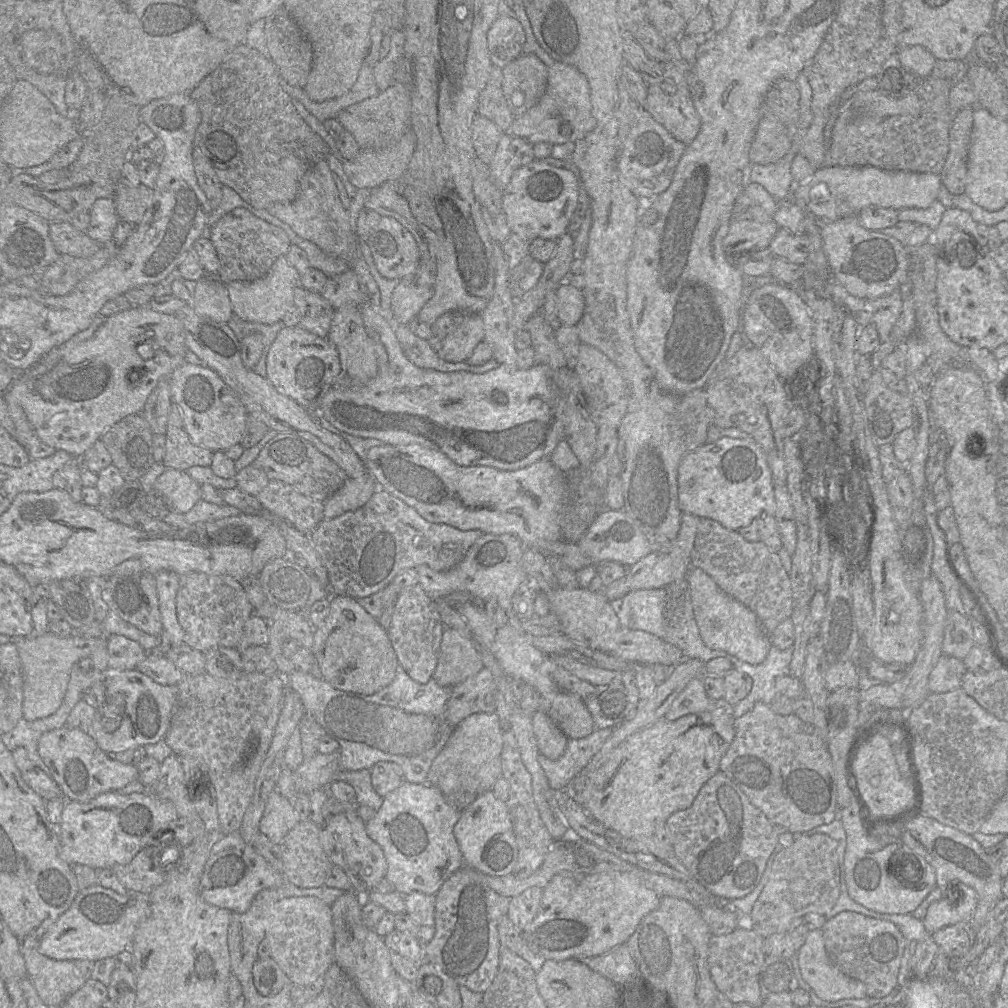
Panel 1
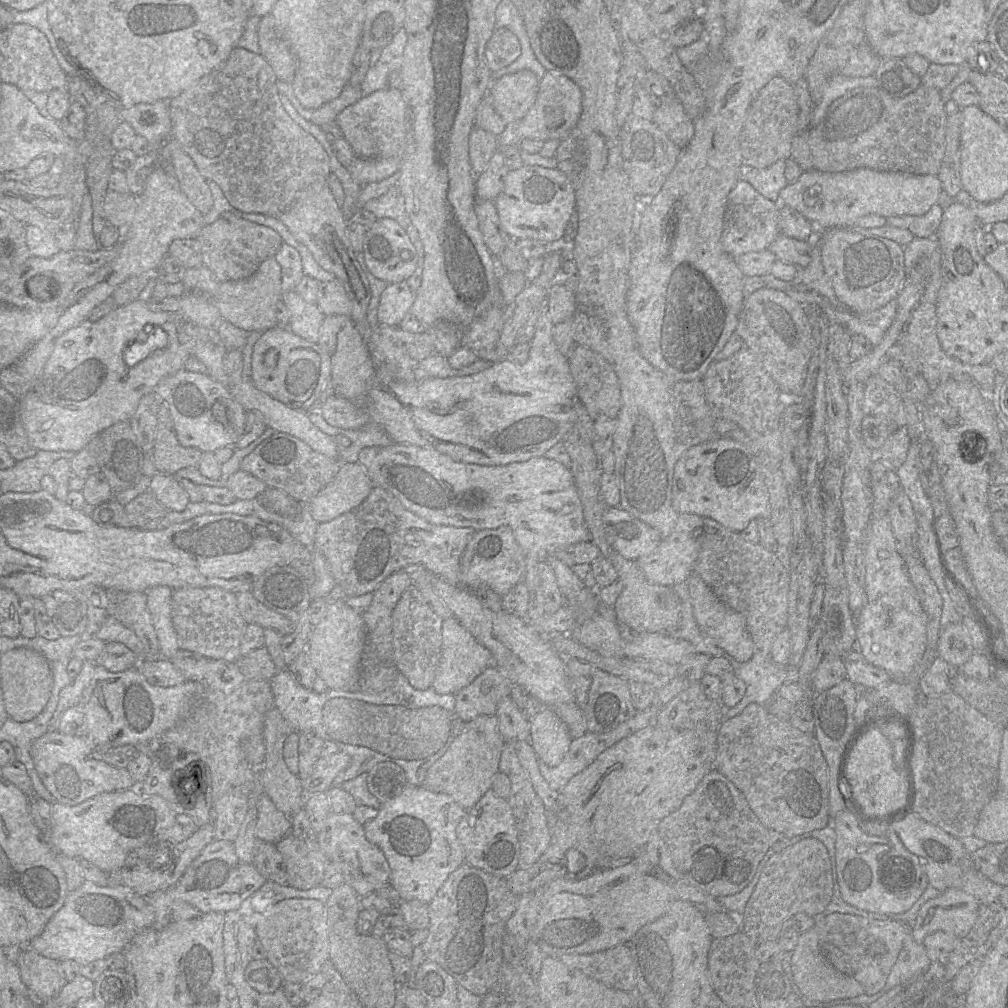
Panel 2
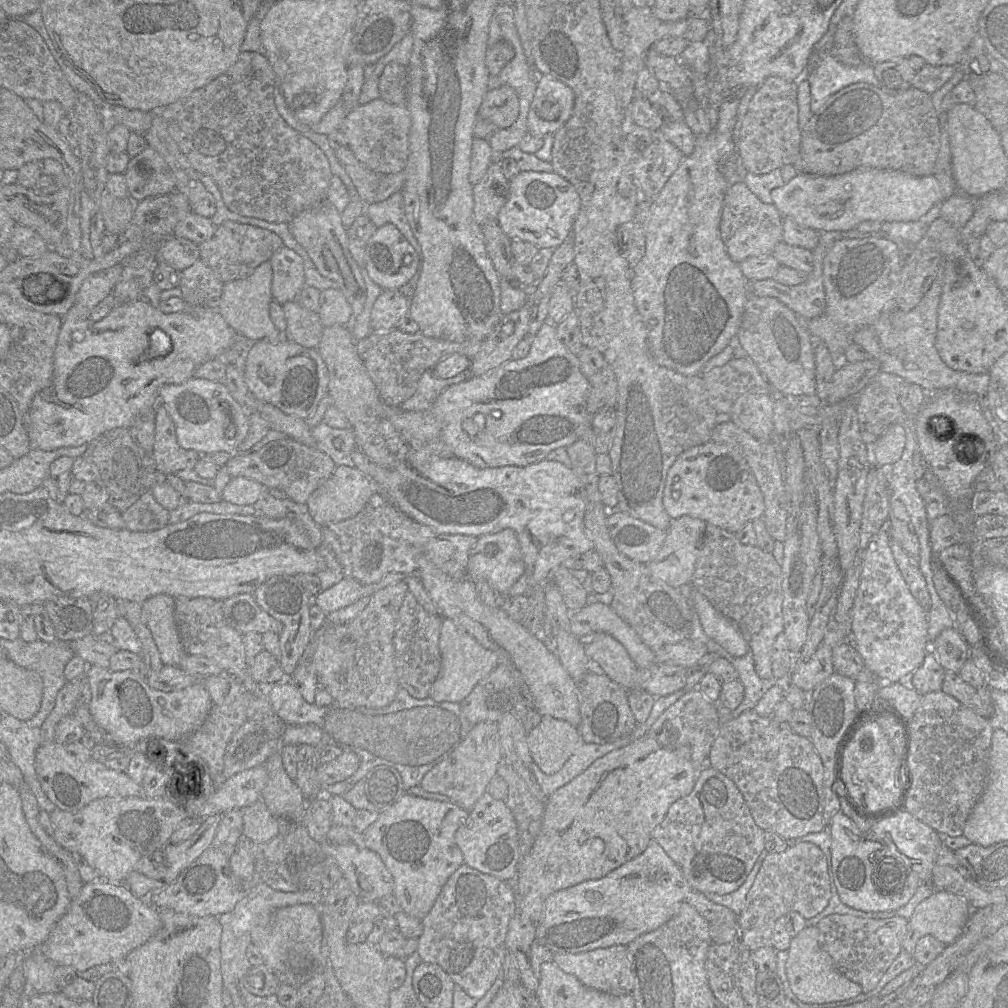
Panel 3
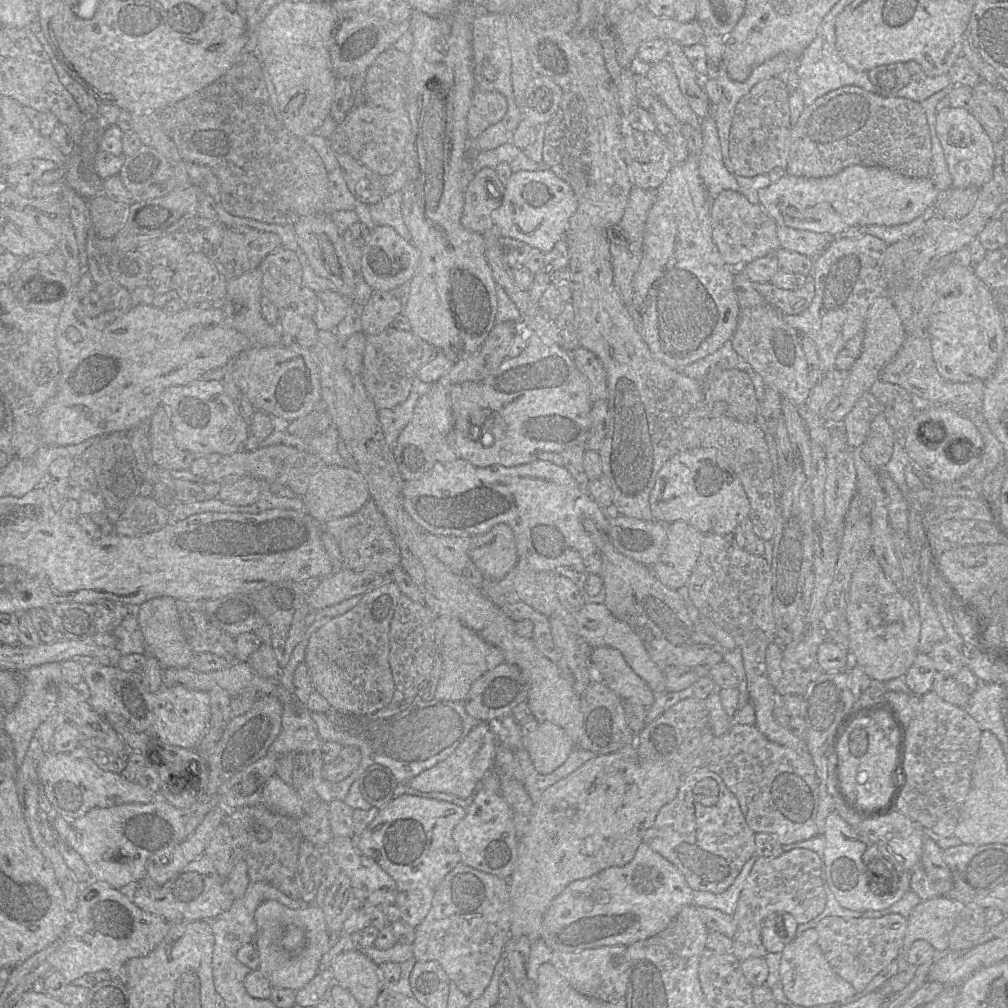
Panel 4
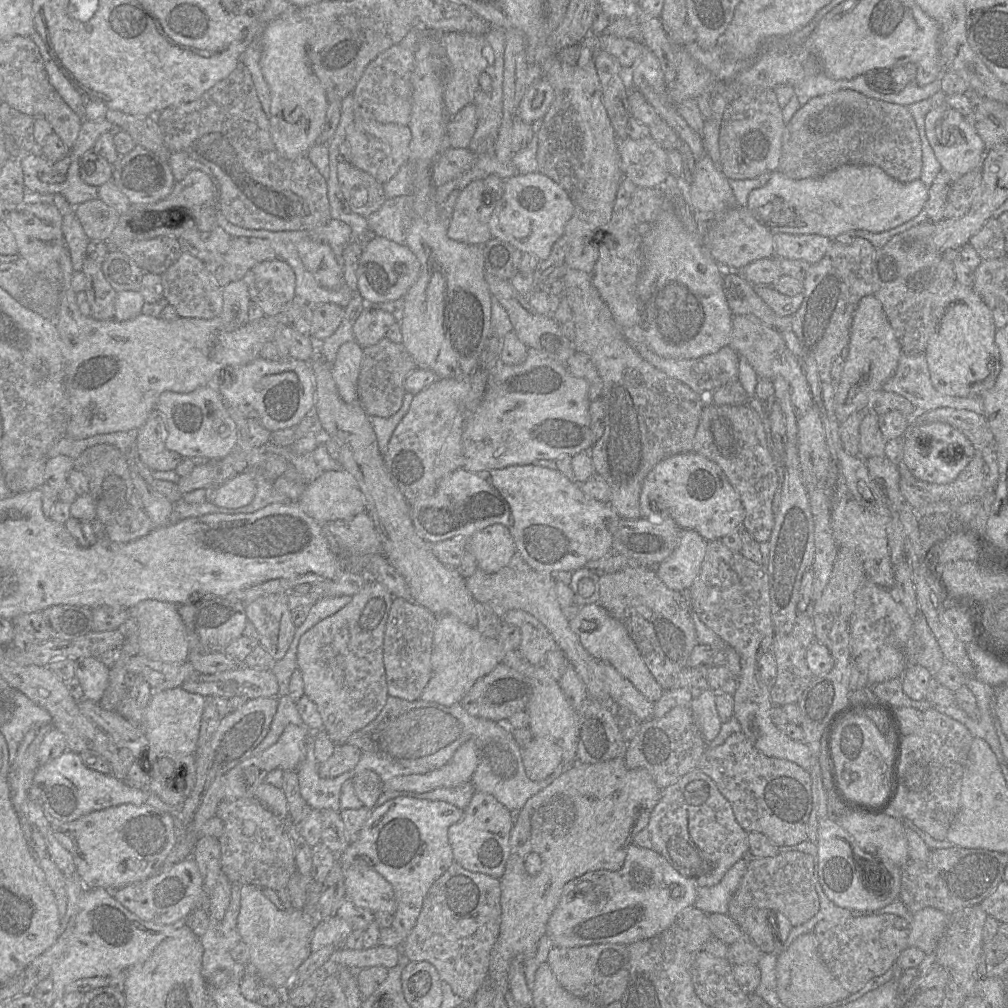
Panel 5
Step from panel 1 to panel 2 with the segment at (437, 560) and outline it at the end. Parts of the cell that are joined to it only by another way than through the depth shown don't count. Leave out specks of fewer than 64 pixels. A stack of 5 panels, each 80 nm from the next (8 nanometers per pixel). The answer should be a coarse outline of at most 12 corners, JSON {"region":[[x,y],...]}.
{"region":[[373,486],[318,523],[347,597],[413,564],[460,583],[476,530],[432,524]]}

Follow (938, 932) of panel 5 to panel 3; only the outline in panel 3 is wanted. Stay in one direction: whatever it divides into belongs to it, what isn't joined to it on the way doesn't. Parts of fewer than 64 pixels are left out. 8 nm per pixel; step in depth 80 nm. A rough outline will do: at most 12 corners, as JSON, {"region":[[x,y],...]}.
{"region":[[935,891],[908,919],[902,950],[913,956],[927,935],[947,946],[973,909],[964,898]]}

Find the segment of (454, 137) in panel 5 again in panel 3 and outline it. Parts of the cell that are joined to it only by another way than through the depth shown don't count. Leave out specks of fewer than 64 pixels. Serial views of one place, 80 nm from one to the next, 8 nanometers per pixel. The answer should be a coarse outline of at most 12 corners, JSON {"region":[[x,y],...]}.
{"region":[[511,86],[488,90],[478,118],[512,125],[519,98]]}

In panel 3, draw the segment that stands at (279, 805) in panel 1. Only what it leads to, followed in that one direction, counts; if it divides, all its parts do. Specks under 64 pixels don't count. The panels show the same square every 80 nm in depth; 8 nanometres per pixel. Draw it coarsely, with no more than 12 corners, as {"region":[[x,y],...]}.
{"region":[[258,799],[242,808],[242,835],[263,843],[278,818]]}

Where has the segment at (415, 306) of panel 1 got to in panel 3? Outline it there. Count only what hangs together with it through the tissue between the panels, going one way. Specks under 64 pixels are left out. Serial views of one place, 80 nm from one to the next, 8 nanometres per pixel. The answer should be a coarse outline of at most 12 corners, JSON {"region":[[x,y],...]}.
{"region":[[383,290],[372,307],[372,331],[396,328],[410,299]]}

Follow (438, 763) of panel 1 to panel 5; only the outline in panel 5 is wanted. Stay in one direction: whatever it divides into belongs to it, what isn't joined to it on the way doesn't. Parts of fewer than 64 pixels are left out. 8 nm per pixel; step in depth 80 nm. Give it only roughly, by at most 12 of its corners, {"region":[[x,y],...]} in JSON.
{"region":[[474,740],[443,766],[402,775],[384,789],[423,793],[470,783],[478,764]]}

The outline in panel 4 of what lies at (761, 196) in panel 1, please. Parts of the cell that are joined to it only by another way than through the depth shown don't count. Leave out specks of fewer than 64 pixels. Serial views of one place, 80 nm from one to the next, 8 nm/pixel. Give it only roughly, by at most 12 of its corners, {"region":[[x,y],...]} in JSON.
{"region":[[725,190],[712,201],[712,239],[743,267],[776,254],[778,226]]}

